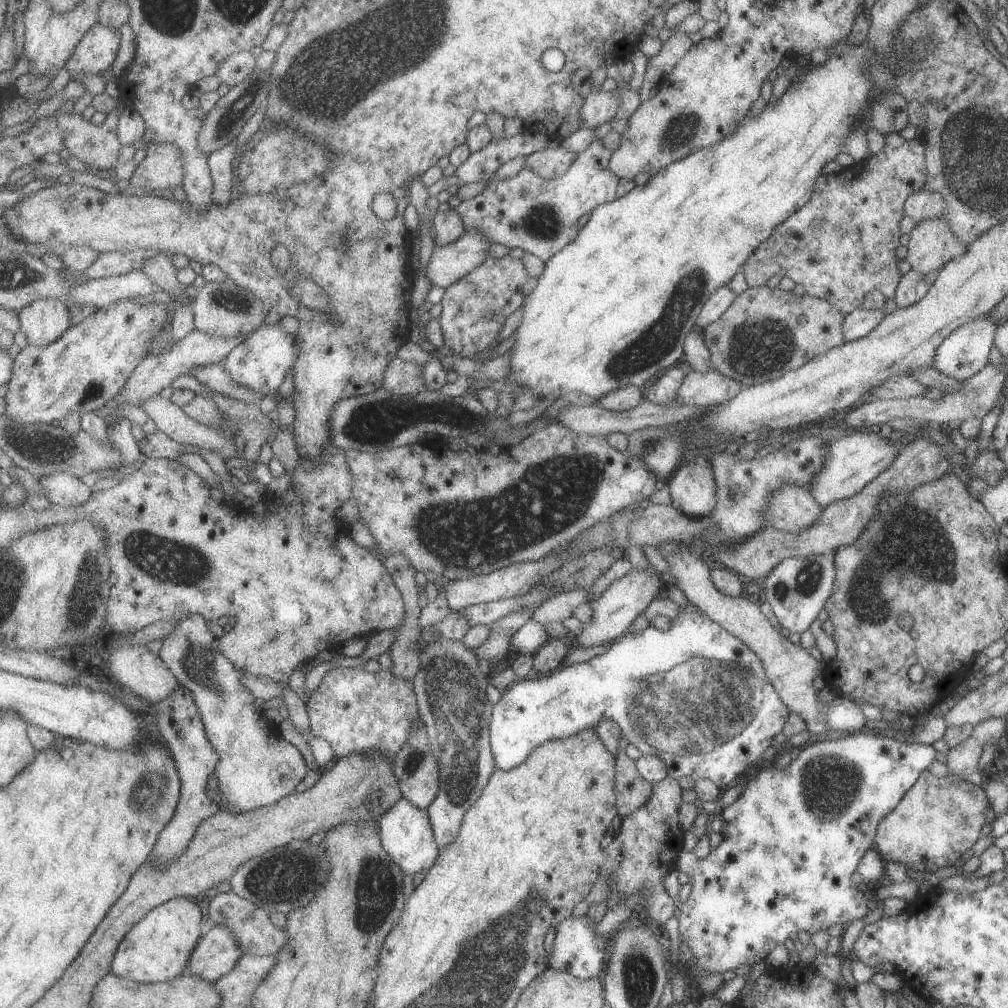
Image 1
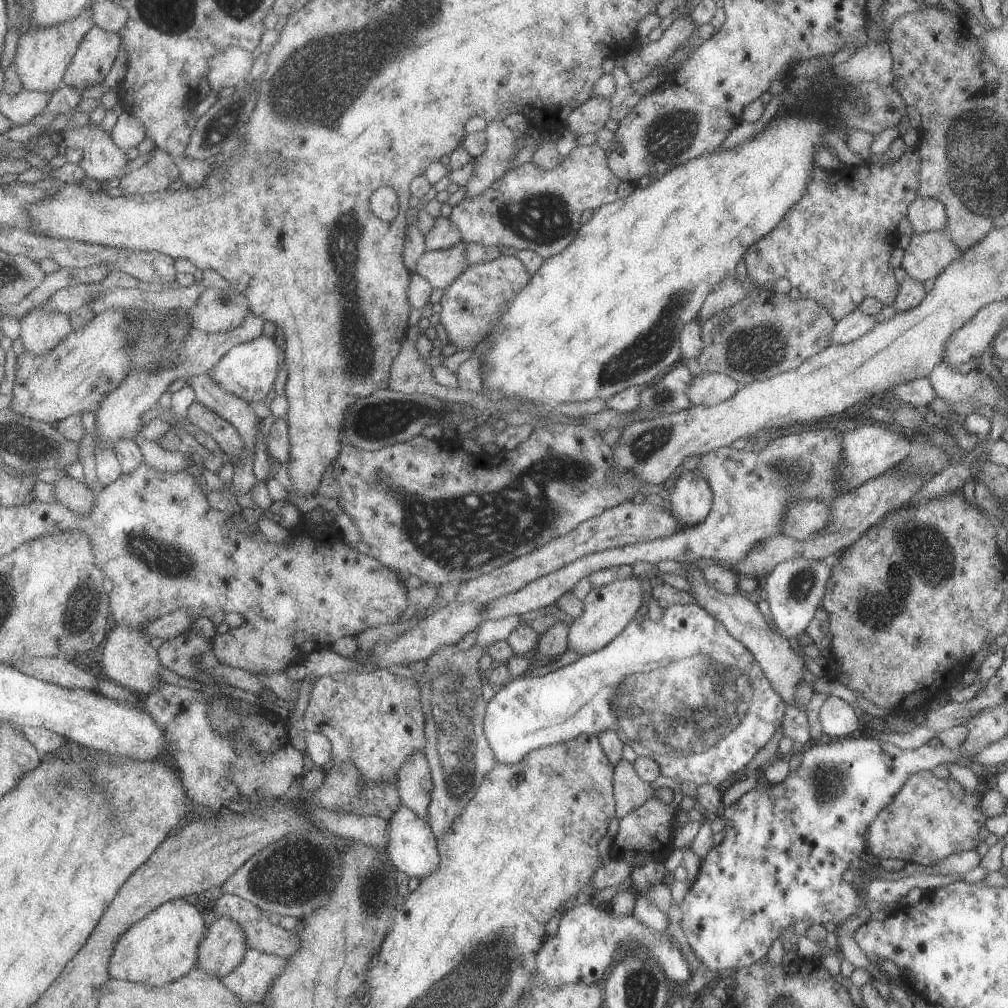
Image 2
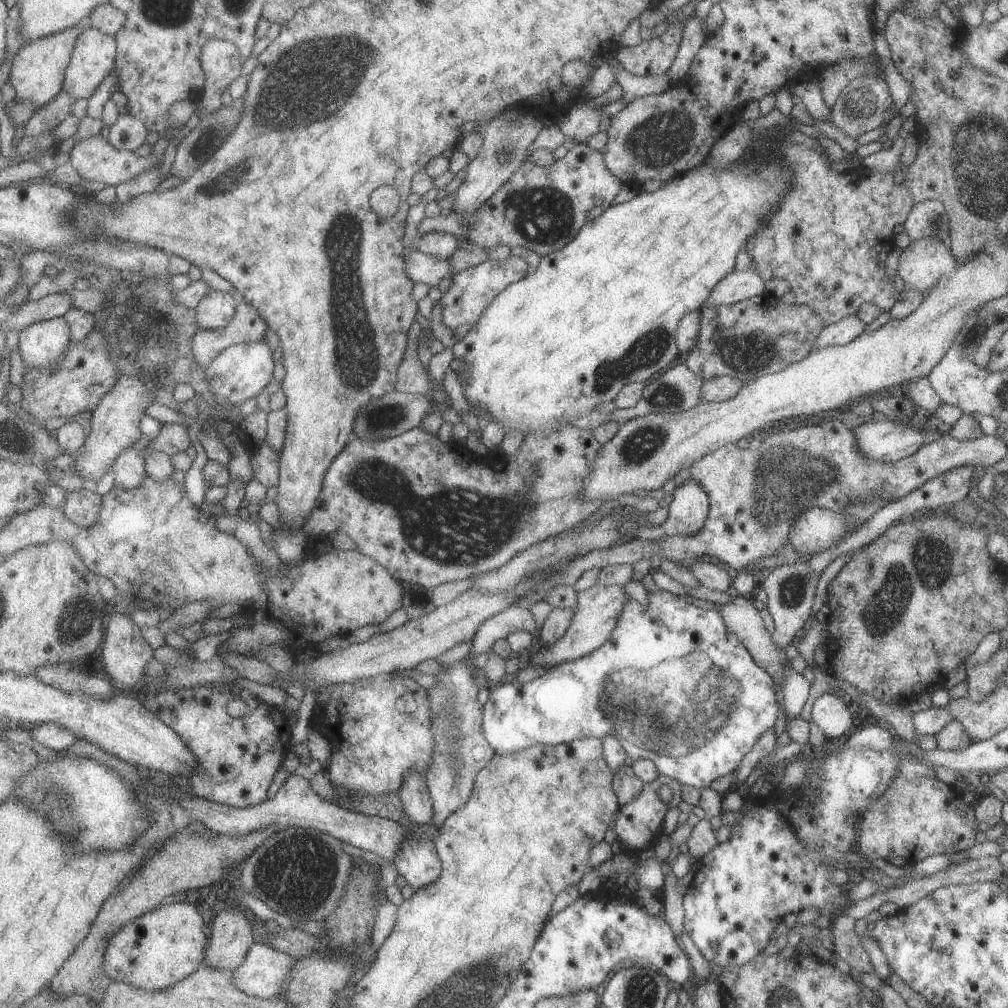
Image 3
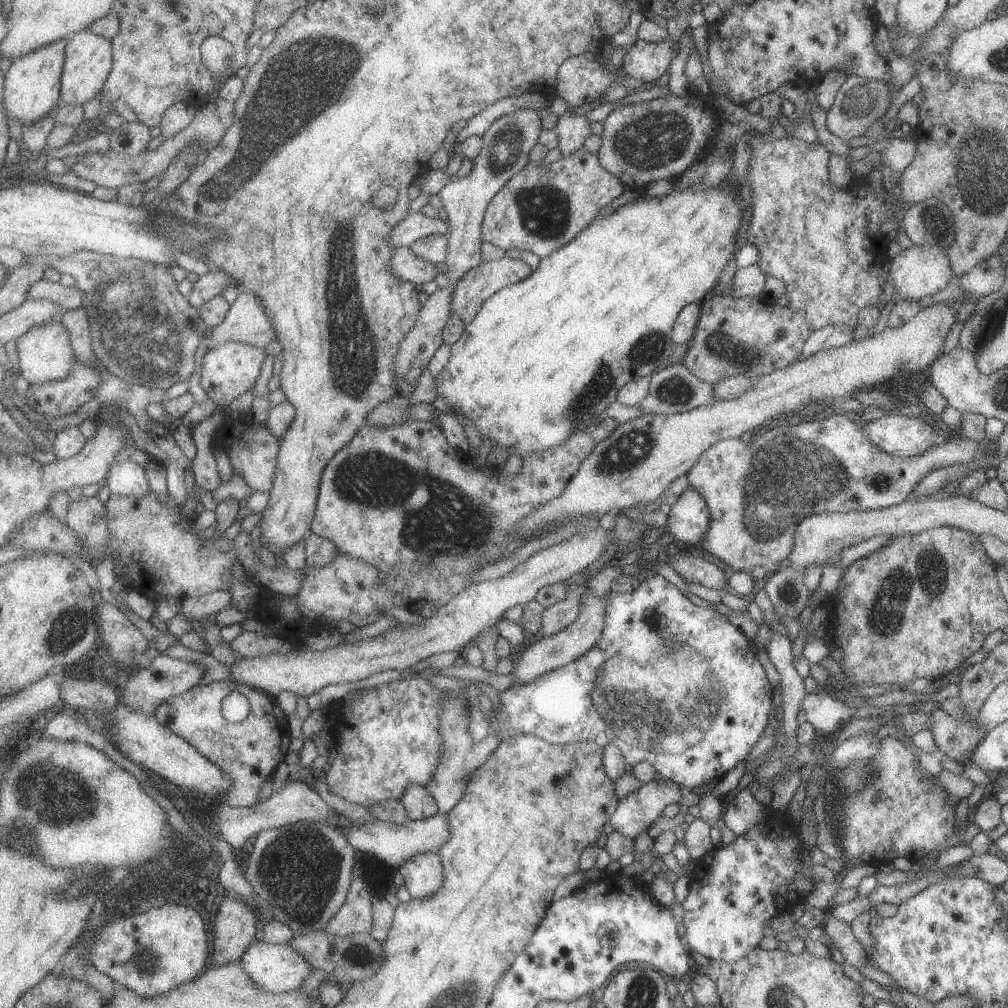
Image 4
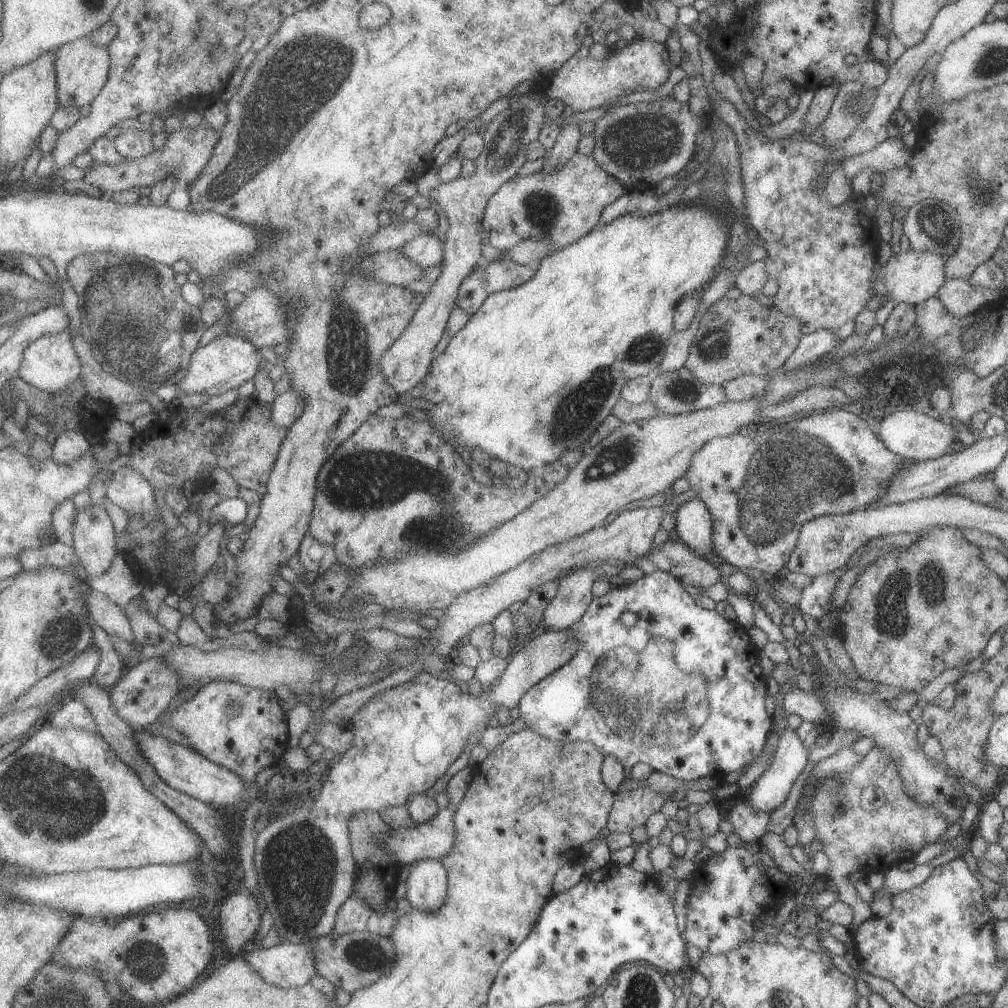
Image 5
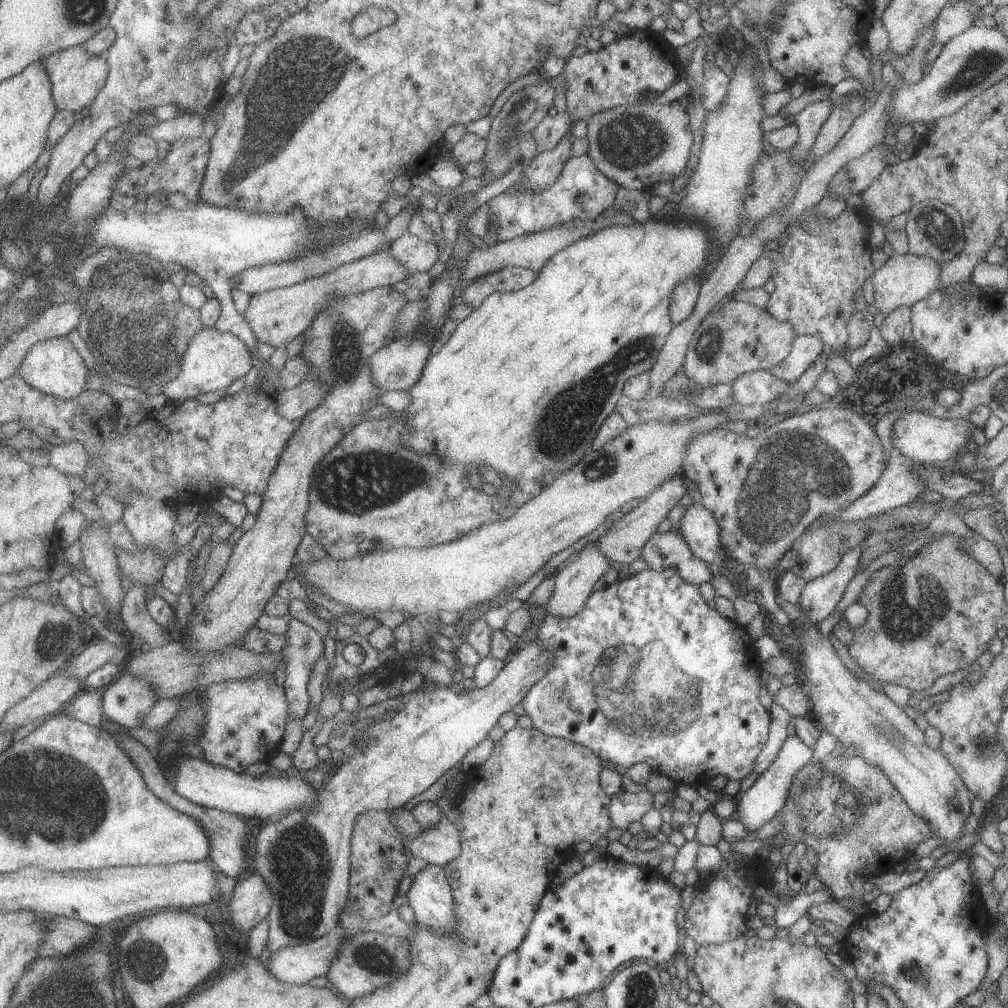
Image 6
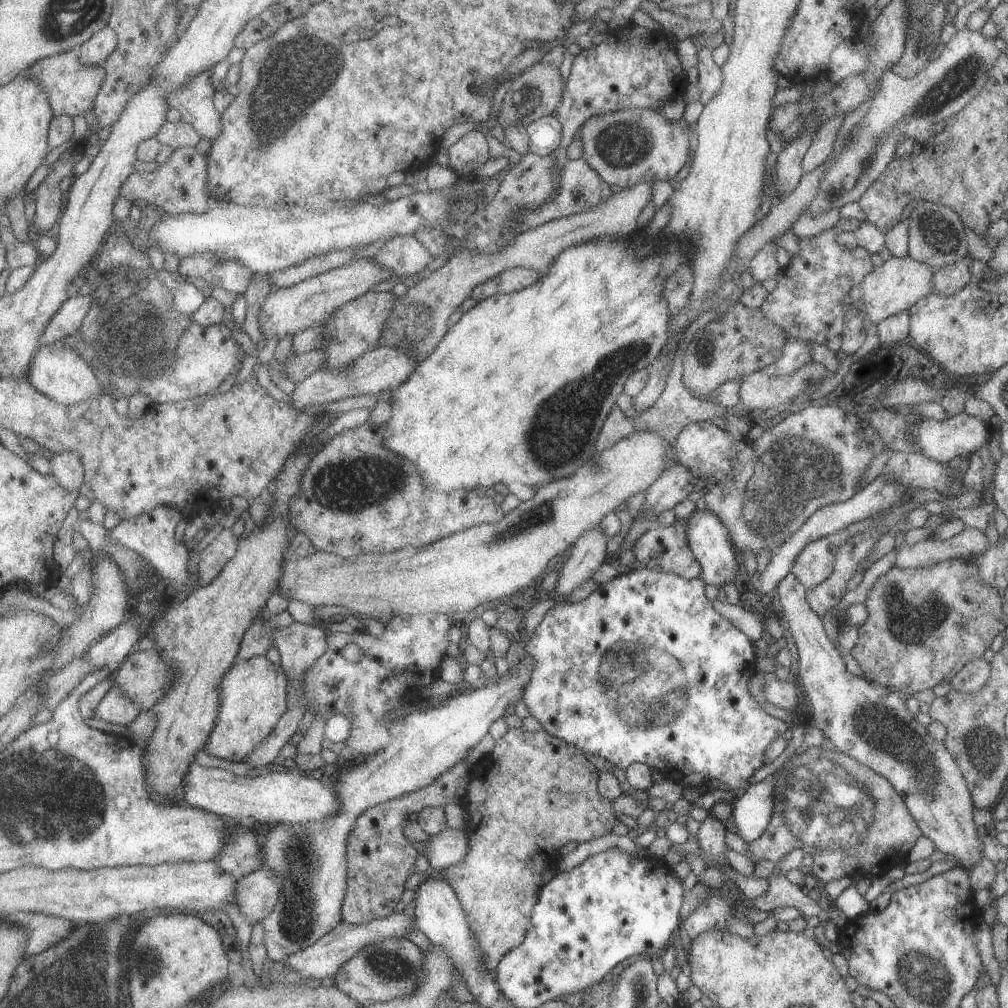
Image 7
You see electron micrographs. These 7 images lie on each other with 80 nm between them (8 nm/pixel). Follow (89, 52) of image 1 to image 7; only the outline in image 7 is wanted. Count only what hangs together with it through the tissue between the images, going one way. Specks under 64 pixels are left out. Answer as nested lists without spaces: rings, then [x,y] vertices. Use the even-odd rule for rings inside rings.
[[[69,51],[36,62],[25,73],[37,77],[42,82],[42,85],[46,86],[47,92],[50,94],[52,107],[57,115],[66,114],[71,118],[82,115],[90,118],[96,98],[106,81],[107,69],[103,64],[85,66],[81,62],[79,53]]]

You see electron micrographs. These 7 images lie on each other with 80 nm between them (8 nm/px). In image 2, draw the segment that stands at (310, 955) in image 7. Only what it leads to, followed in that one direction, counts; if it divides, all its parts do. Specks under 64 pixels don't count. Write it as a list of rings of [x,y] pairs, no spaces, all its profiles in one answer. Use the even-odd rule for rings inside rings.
[[[249,947],[243,964],[231,974],[224,976],[222,981],[243,1003],[262,1003],[271,986],[271,979],[285,965],[283,957],[262,953]]]

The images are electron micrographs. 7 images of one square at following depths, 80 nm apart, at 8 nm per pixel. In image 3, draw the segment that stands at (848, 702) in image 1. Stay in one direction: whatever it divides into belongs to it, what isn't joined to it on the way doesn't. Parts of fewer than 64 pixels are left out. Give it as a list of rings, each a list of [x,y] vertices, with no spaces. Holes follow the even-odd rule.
[[[823,693],[811,706],[810,720],[814,722],[826,738],[839,738],[839,736],[850,735],[854,730],[852,714],[847,709],[847,703],[842,701],[838,693]]]

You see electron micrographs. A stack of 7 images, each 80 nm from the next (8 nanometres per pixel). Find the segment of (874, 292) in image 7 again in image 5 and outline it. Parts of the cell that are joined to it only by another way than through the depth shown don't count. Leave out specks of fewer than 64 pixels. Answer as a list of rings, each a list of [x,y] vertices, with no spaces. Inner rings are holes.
[[[911,248],[893,252],[883,264],[877,283],[883,284],[886,298],[892,298],[895,304],[904,302],[916,305],[935,296],[937,289],[945,282],[944,259],[934,252],[916,251]]]

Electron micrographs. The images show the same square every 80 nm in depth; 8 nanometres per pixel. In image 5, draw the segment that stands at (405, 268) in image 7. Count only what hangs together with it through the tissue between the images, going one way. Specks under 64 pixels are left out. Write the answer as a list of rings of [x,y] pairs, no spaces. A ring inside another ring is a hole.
[[[421,234],[407,241],[399,250],[421,269],[438,265],[444,257],[444,248],[441,248],[437,234]]]

